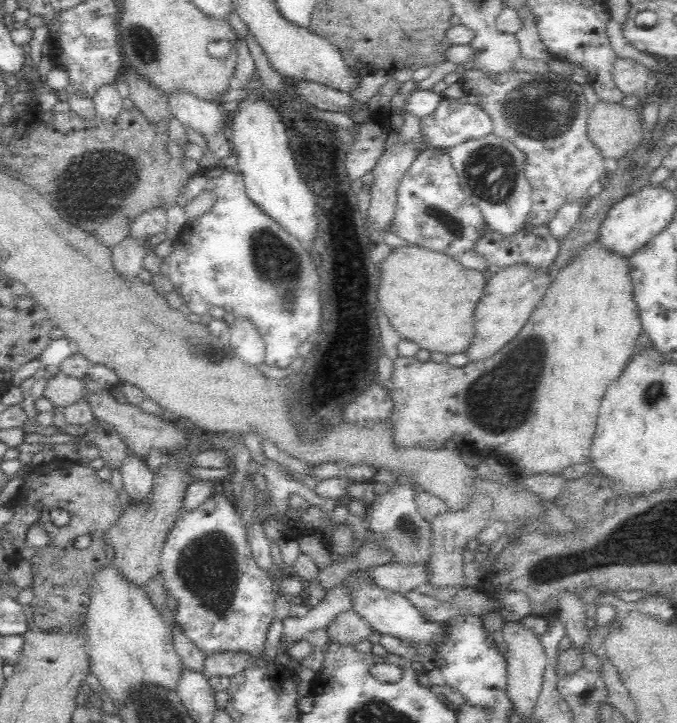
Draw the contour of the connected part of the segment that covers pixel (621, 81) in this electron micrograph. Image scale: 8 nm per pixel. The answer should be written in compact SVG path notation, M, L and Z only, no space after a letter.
M617 56L613 66L613 77L616 85L624 91L625 97L638 97L639 109L649 99L646 93L647 80L650 78L648 69L640 61Z

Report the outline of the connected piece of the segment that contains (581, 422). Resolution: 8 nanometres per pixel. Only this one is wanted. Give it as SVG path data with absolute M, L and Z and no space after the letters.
M594 239L591 243L578 249L569 258L569 261L553 274L553 280L548 286L544 299L538 304L517 338L514 338L490 358L468 363L461 368L455 368L448 363L438 364L432 360L422 362L414 357L399 357L395 360L394 374L392 374L390 385L391 394L394 397L394 410L392 410L391 416L394 449L418 447L426 450L441 450L448 442L454 442L460 452L474 453L481 458L495 458L518 474L519 479L527 481L530 481L530 476L534 474L558 475L565 466L586 463L589 458L590 439L596 432L595 422L602 397L608 385L613 384L622 375L630 363L630 359L636 354L637 338L644 332L641 328L640 311L634 303L631 268L628 260L629 256L620 255L614 249L608 249L600 239Z

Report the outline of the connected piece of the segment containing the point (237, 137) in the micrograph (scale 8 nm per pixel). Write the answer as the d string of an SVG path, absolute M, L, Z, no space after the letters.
M254 69L249 76L249 79L240 86L243 89L244 98L236 103L232 110L232 122L228 123L228 135L231 141L232 154L237 157L239 172L243 176L246 193L252 201L260 205L260 209L266 211L266 214L286 227L296 239L300 239L304 243L304 247L309 250L309 242L316 230L316 218L314 218L314 198L308 192L306 184L300 180L298 170L294 166L294 158L290 154L290 144L288 144L288 134L286 134L285 121L282 118L282 113L278 110L278 106L274 104L275 100L268 98L270 92L266 88L266 84L262 82L260 72Z

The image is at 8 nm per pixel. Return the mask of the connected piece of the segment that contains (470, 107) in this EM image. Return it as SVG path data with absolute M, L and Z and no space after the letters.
M444 98L432 114L420 118L420 128L427 147L449 149L488 134L493 122L480 106Z

